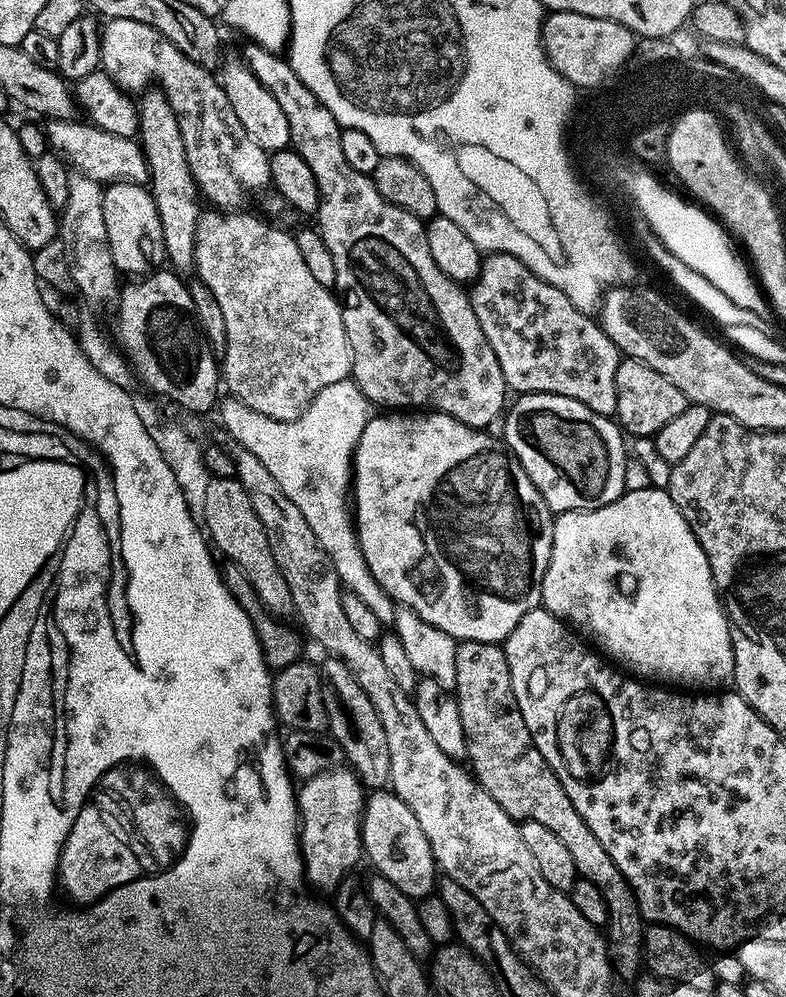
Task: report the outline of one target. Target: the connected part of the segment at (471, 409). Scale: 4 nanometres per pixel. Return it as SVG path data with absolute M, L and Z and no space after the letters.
M251 42L245 43L245 45L244 53L242 53L244 63L254 74L254 78L258 78L258 82L262 82L262 86L266 86L266 90L270 90L270 94L274 94L278 106L282 106L282 114L286 114L286 122L290 126L290 138L294 145L294 151L302 158L306 158L306 166L310 166L310 174L314 174L314 182L318 186L320 208L316 211L314 220L318 225L320 237L326 242L326 250L330 250L330 255L334 257L335 291L338 293L338 299L342 305L342 322L346 326L346 338L350 342L350 350L352 351L351 379L355 380L357 386L362 390L362 394L366 394L366 398L373 406L380 407L381 404L384 407L381 409L384 410L445 412L450 418L458 418L458 422L481 430L492 426L488 424L494 423L496 419L497 423L506 408L506 400L504 404L506 385L502 378L502 366L498 366L498 358L494 358L494 350L490 350L490 342L486 342L486 334L482 334L482 326L478 322L478 314L474 314L472 309L469 293L455 280L451 280L446 274L442 274L442 270L438 270L438 262L434 262L434 258L430 255L430 246L426 242L425 221L419 220L414 214L410 214L406 210L402 210L402 206L394 206L389 200L384 200L371 175L354 170L354 166L350 166L346 162L346 157L342 154L342 138L340 137L342 129L340 124L334 118L334 114L330 114L330 110L326 110L326 106L322 106L318 102L318 98L314 98L314 94L310 94L306 82L302 82L302 78L298 78L298 74L294 74L292 65L283 55L266 50L262 46Z

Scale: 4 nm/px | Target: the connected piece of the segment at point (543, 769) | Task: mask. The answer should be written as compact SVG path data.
M473 640L457 643L454 698L462 714L462 730L468 743L467 763L476 783L481 784L490 798L494 798L494 802L498 802L498 806L502 806L513 820L542 822L546 830L554 830L554 834L566 842L566 850L574 854L577 873L594 882L598 894L602 894L606 902L606 943L615 975L619 979L621 976L624 980L635 981L641 975L640 968L642 972L646 921L640 914L634 890L628 885L622 870L614 866L614 858L606 854L606 846L594 838L582 814L574 810L574 802L570 802L562 782L558 782L534 746L530 730L526 730L526 722L522 722L522 710L518 710L514 686L510 682L510 666L499 643Z

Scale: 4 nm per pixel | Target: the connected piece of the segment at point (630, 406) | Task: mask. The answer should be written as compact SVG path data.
M621 359L616 371L615 419L629 437L655 437L656 432L666 426L666 422L672 421L677 414L682 414L682 410L686 410L688 403L690 401L686 394L682 394L682 390L678 390L678 386L670 382L670 378L658 374L658 370L646 366L641 360Z

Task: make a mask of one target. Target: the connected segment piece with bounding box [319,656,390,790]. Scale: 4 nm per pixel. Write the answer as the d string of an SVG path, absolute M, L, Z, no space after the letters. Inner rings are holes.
M328 656L325 661L325 664L319 665L319 670L330 734L340 743L347 767L355 772L365 789L383 789L390 781L390 746L386 746L386 730L382 730L378 712L370 698L366 698L366 690L358 686L358 678L354 678L346 662L336 656Z

